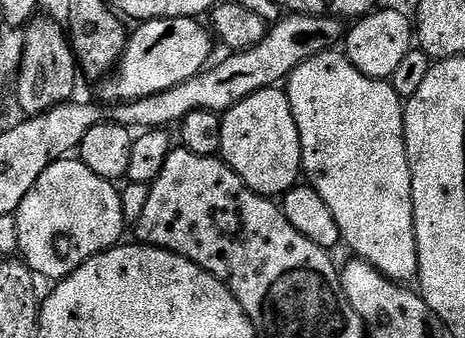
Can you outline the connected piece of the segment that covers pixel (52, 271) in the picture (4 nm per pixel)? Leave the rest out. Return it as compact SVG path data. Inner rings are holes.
M69 156L52 162L42 176L38 176L38 184L26 192L26 200L22 200L16 209L16 223L18 224L18 244L23 261L28 263L33 274L41 279L52 278L59 280L70 276L86 260L98 256L104 250L111 250L121 241L126 229L120 190L109 179L98 176L98 172L90 172L86 164L79 157Z

